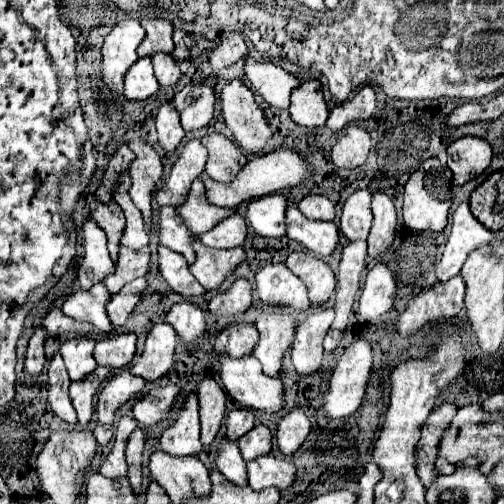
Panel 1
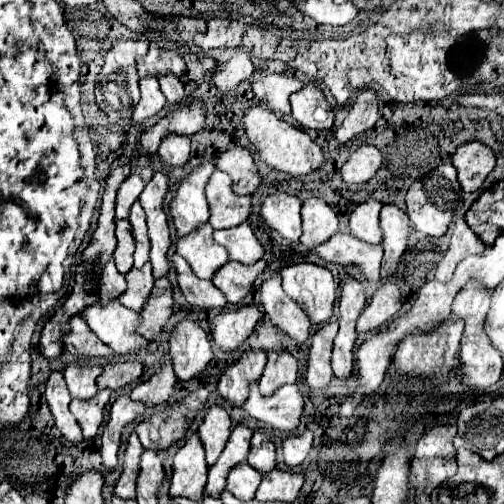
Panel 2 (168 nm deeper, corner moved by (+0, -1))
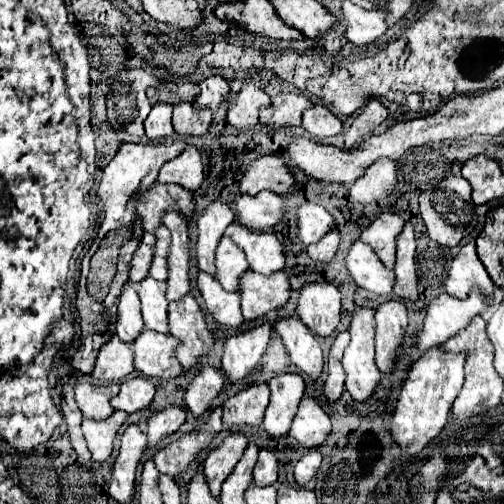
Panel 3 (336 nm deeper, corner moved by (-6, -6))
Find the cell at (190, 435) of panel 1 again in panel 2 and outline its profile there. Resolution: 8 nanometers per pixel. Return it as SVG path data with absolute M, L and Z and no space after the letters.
M194 435L174 455L174 475L172 475L170 495L200 501L204 495L206 475L208 475L208 465L204 461L204 447L198 435Z

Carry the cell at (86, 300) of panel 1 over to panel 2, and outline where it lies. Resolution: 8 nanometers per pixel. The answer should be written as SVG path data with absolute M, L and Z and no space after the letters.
M110 301L108 305L92 305L82 313L90 329L106 343L116 355L126 355L140 351L148 341L138 333L140 315L126 309L120 301Z

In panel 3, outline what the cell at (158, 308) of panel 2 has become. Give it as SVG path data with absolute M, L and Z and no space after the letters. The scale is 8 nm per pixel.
M192 294L170 302L168 326L172 336L180 340L180 344L176 346L176 358L184 368L190 368L198 360L198 356L206 354L212 348L210 328Z

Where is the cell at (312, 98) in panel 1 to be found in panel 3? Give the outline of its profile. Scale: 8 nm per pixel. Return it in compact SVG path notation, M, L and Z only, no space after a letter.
M314 104L312 108L304 110L302 128L310 132L314 138L326 138L326 136L338 134L342 130L342 122L326 106Z

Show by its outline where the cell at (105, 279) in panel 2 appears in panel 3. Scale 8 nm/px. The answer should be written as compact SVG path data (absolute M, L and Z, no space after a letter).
M124 284L122 294L118 298L118 320L116 320L116 334L124 342L132 342L138 330L144 328L140 318L140 300L136 294L134 284Z

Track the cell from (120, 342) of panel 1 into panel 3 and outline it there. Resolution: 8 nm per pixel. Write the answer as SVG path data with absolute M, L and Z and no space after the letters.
M128 378L120 384L120 392L110 400L114 410L124 410L124 412L134 412L134 410L142 410L148 408L148 404L154 398L154 384L144 378Z

